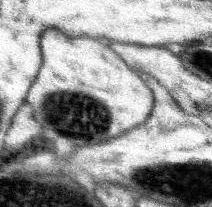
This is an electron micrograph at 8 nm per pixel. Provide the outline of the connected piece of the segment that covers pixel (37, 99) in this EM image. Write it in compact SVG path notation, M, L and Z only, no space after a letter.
M50 28L41 39L43 63L25 103L33 109L33 118L38 119L42 127L42 135L54 139L58 135L66 137L82 137L91 145L100 143L108 137L120 136L144 124L149 119L153 108L156 107L156 98L153 90L136 71L130 69L124 60L100 39L92 37L70 37L59 29Z

